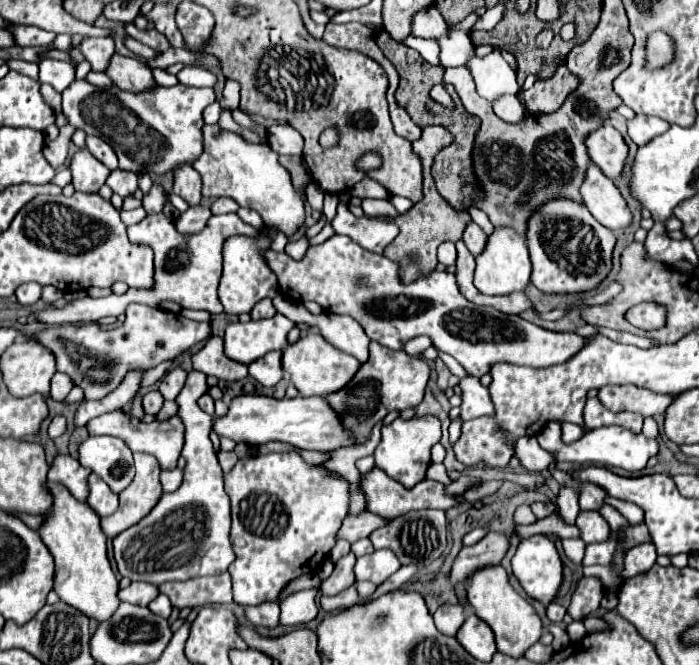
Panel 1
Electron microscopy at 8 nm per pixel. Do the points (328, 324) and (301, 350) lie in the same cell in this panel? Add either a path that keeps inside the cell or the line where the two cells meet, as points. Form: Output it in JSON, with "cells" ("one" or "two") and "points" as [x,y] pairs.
{"cells":"two","points":[[314,330],[322,334],[322,337],[336,347],[336,349],[355,357],[361,364]]}

